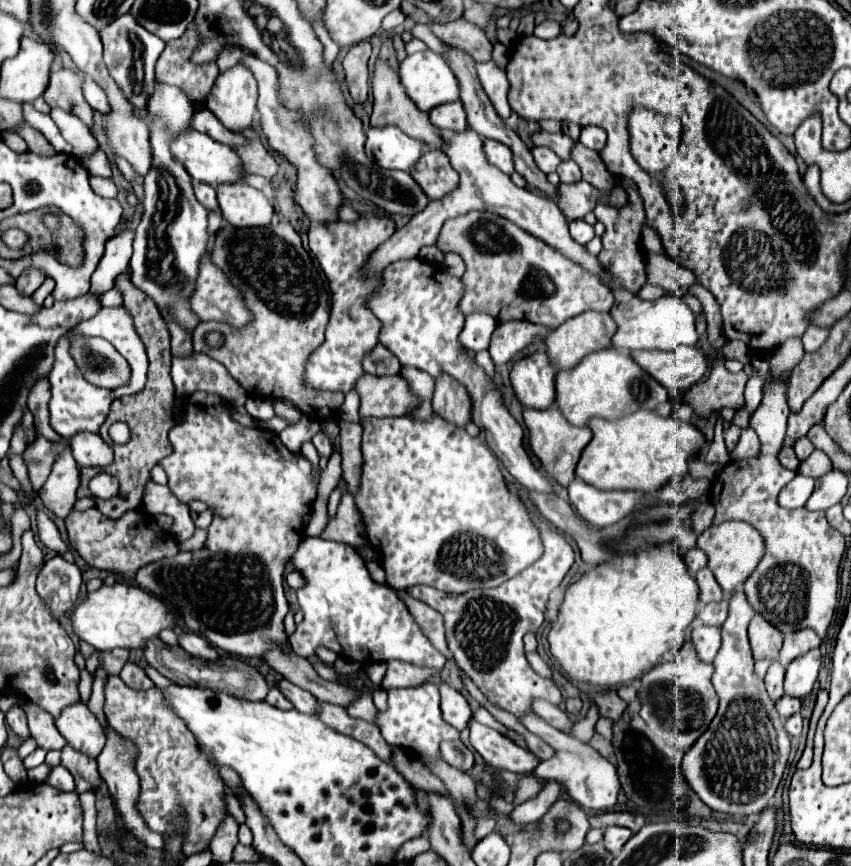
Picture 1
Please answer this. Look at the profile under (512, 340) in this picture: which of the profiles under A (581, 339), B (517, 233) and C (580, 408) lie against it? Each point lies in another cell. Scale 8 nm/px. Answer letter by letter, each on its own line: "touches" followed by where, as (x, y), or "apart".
A: touches (548, 336)
B: touches (527, 321)
C: apart

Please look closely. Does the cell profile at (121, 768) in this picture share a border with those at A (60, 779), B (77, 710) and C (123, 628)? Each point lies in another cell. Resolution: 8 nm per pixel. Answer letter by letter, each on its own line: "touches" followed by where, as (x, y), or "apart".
A: apart
B: touches (104, 743)
C: apart

